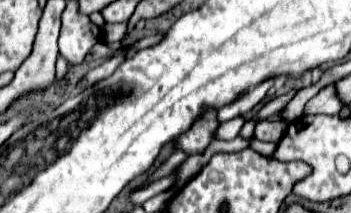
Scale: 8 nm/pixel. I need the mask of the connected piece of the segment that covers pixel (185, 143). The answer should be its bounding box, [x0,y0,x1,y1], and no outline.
[176,113,218,153]

